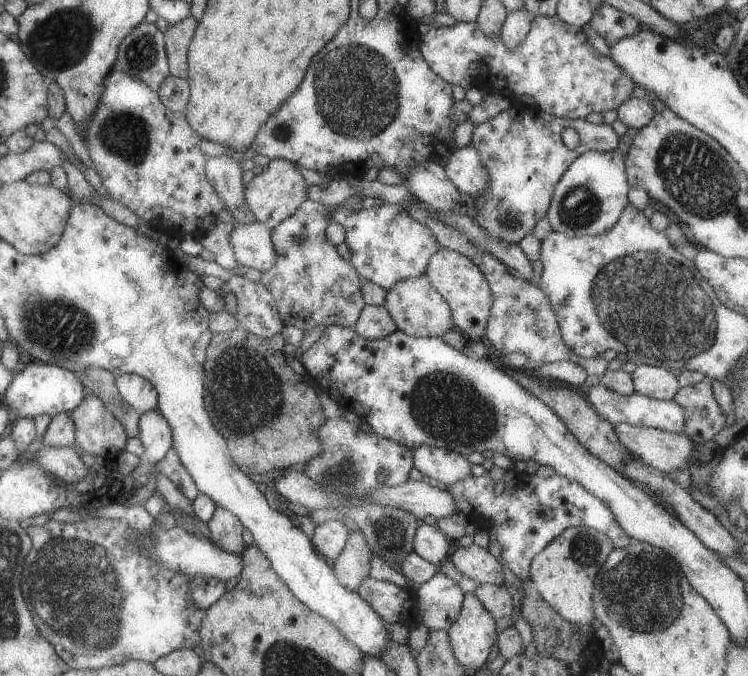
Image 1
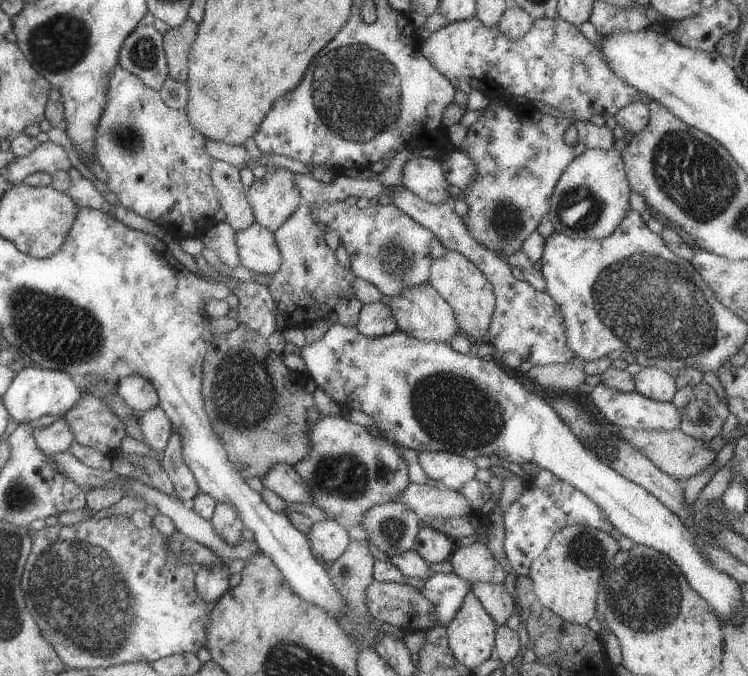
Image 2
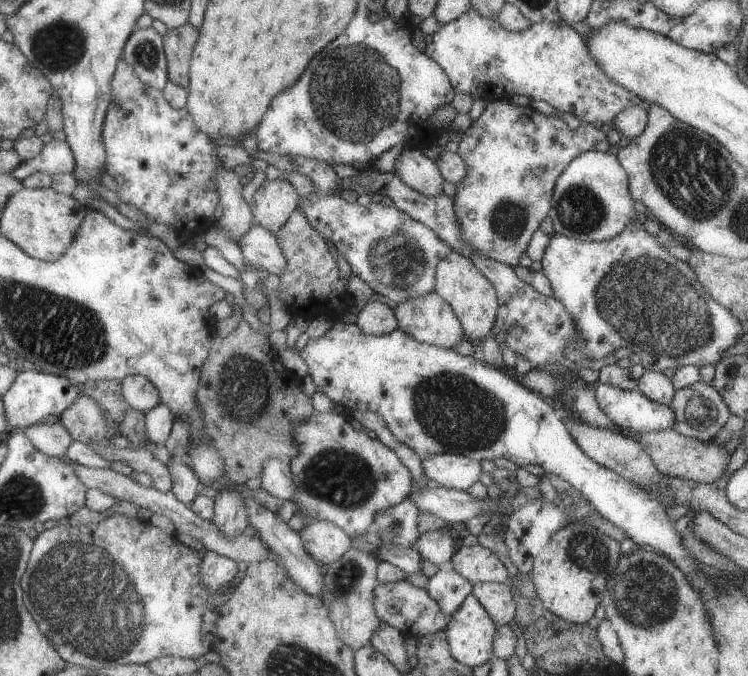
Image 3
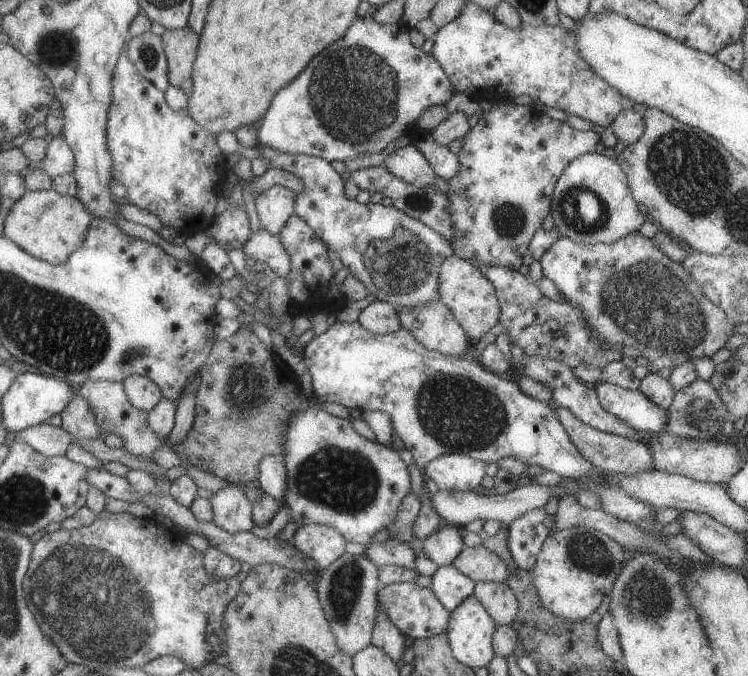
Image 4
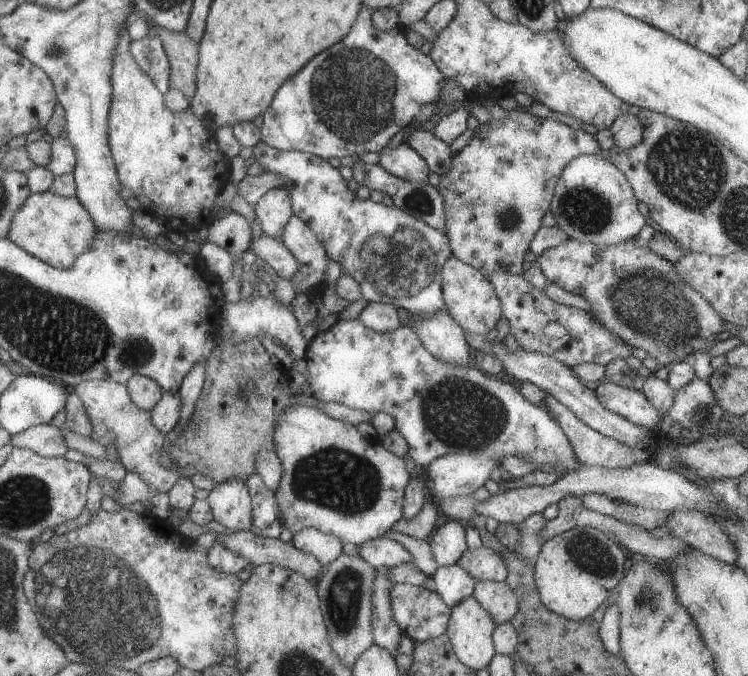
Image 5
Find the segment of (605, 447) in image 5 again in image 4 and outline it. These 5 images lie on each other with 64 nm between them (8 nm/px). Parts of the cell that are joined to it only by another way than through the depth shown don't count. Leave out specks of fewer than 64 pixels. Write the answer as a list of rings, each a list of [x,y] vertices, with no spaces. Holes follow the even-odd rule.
[[[549,400],[548,403],[552,406],[557,420],[561,423],[576,451],[587,463],[593,465],[596,469],[606,471],[607,473],[630,475],[637,471],[648,471],[654,466],[649,449],[640,443],[639,439],[630,441],[617,435],[595,430],[591,426],[587,426],[583,421],[580,421],[576,416],[573,416],[573,413],[567,410],[567,408],[555,404],[553,400]]]

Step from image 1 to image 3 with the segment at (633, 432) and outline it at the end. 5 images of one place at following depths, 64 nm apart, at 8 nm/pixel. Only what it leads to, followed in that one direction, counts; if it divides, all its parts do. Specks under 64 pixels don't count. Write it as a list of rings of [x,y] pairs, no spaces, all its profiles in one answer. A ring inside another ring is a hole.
[[[626,429],[621,433],[631,435],[645,449],[651,457],[654,467],[663,475],[677,477],[680,479],[692,480],[698,483],[713,483],[721,474],[725,472],[729,464],[730,454],[725,449],[725,444],[716,444],[711,441],[700,441],[691,437],[686,437],[671,429],[662,431],[649,431],[638,434],[631,434]]]

